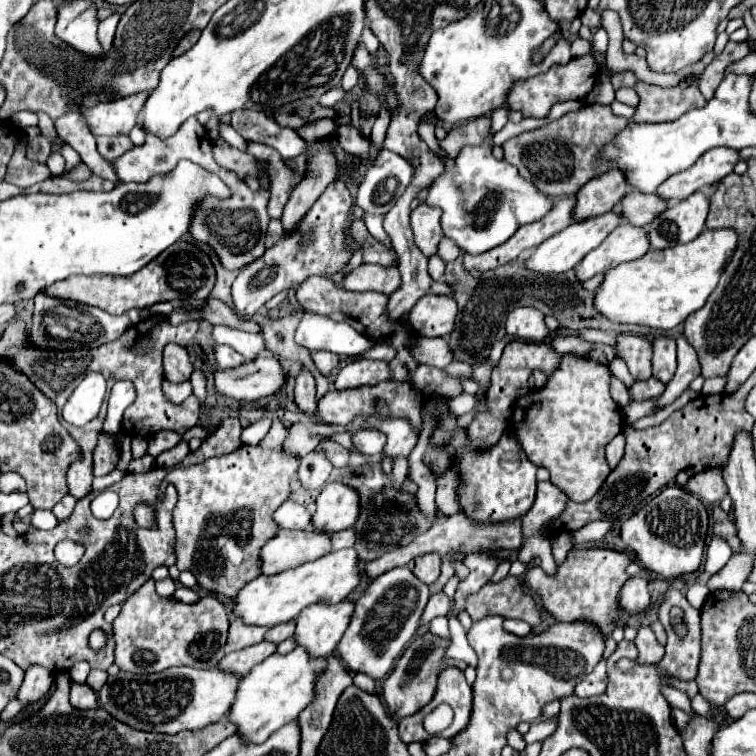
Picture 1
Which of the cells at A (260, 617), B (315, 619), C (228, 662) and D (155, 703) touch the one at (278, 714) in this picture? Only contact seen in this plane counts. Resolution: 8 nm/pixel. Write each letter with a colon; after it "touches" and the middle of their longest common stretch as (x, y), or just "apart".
A: apart
B: touches (309, 653)
C: touches (258, 663)
D: touches (235, 696)

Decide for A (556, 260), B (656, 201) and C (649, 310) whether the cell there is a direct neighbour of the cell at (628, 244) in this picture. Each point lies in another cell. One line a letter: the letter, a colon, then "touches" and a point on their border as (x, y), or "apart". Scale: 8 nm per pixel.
A: touches (597, 245)
B: touches (634, 225)
C: touches (628, 261)

